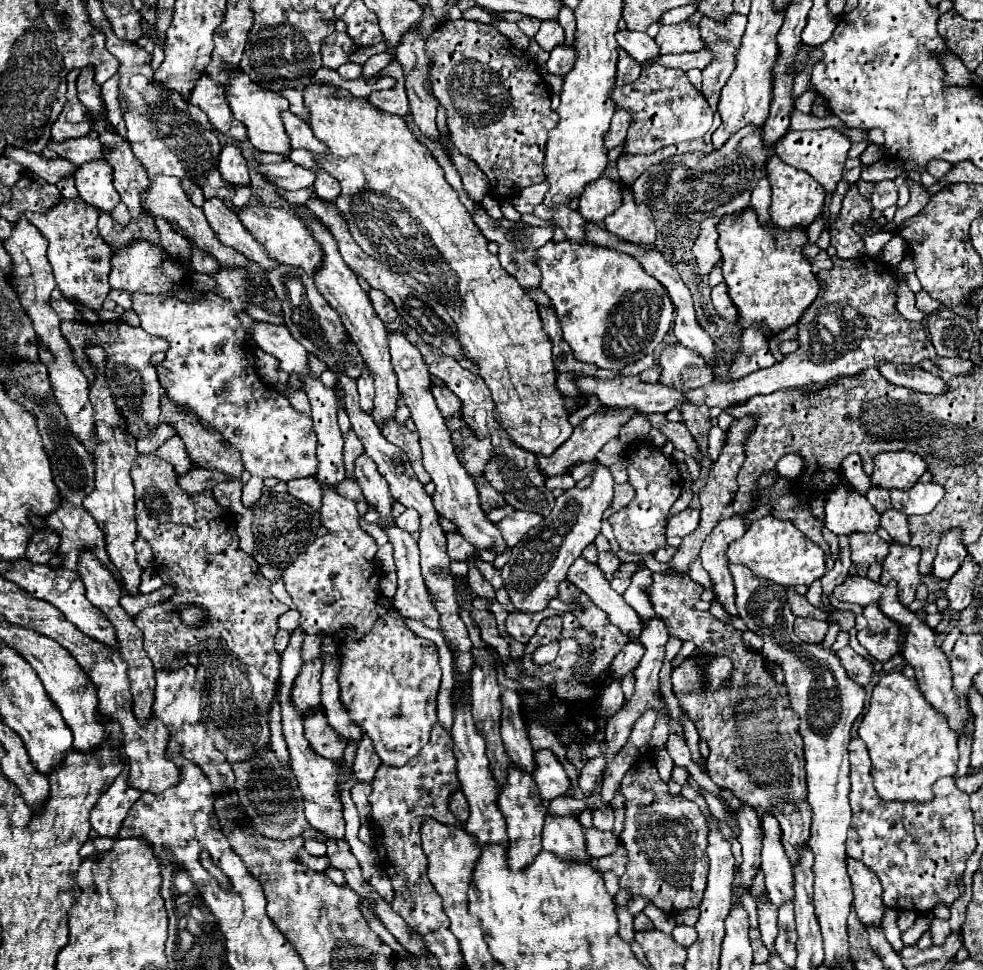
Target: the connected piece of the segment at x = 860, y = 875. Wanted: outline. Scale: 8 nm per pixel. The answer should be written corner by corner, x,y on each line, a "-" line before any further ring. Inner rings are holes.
847,857
847,873
853,887
853,907
865,925
879,925
883,917
881,883
877,875
861,861

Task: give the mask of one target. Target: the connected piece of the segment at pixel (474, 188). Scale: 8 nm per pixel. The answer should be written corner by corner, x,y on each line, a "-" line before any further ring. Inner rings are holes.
455,147
451,149
451,159
461,175
461,181
463,181
463,187
465,191
469,193
469,197
473,201
481,201
481,197
489,191
489,183
487,183
487,175
483,175
483,171
477,167
477,163
473,163
471,159
463,157

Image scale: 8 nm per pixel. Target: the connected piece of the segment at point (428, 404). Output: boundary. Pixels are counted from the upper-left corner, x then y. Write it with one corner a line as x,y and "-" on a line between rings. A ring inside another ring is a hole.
391,331
387,335
387,341
389,341
389,351
391,351
391,363
399,377
399,393
401,393
405,405
409,407
411,419
415,421
417,433
421,437
423,467
431,475
433,483
437,485
435,495
433,495
433,505
435,505
437,513
441,517
453,521
459,527
459,533
469,543
473,543
477,551
483,547
493,547
497,553
505,551
507,545
505,545
499,529
487,519
487,515
479,507
479,493
477,493
473,479
469,477
469,473
465,471
465,467
459,463
459,459
455,455
451,431
447,429
443,415
439,415
439,409
431,395
431,373
427,371
427,365
423,363
421,351
417,347
413,347
401,331

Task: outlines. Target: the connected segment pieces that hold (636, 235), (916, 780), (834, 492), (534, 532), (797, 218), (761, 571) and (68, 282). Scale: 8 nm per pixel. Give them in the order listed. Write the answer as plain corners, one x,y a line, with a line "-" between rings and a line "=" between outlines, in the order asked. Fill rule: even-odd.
621,185
621,193
623,203
617,211
605,217
605,229
625,241
655,247
655,223
651,209
645,203
637,203
629,187
=
899,671
885,673
879,679
879,683
873,689
869,711
863,717
857,733
865,741
871,761
873,761
871,777
873,777
875,791
885,801
931,801
933,799
931,785
939,777
957,773
959,751
957,751
955,731
949,727
947,717
925,699
925,695
919,691
919,685
915,683
915,679
909,679
909,677
901,675
=
839,483
825,495
825,525
835,535
849,535
855,531
877,531
879,513
853,487
=
595,461
595,469
591,471
591,485
587,489
567,489
557,501
549,517
543,519
541,525
533,527
525,539
521,539
515,549
511,549
511,557
503,567
505,589
513,601
513,605
525,613
537,613
547,607
547,601
555,597
555,587
565,579
571,563
581,555
581,551
595,541
601,531
603,511
613,501
613,477
609,467
=
771,155
771,159
767,161
767,179
769,179
771,191
773,191
773,203
769,207
773,223
777,223
783,229
791,229
795,225
803,225
803,227
811,225
815,215
823,207
825,189
819,187
819,183
807,171
799,171
795,167
783,163
777,155
=
773,515
751,521
747,533
727,547
727,557
731,563
745,565
755,577
771,579
785,587
811,585
825,575
823,549
811,543
791,521
783,521
=
61,197
55,207
47,213
25,213
29,223
33,223
49,241
47,259
53,267
57,287
63,297
79,299
93,311
101,309
111,287
107,283
107,263
113,255
113,247
97,231
97,207
83,203
83,199

